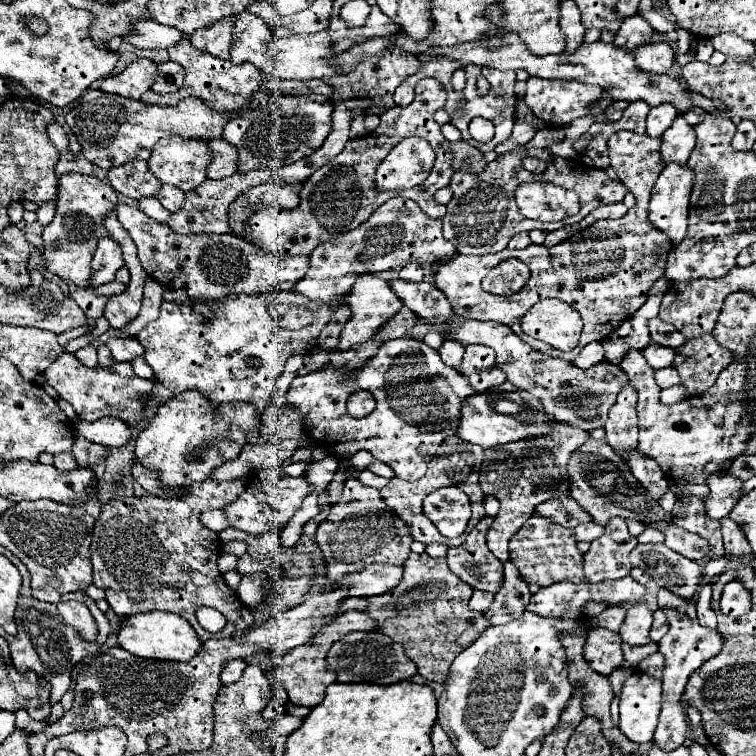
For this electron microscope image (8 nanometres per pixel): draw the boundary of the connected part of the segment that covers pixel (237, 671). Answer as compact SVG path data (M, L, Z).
M232 659L232 661L228 661L228 663L224 665L222 673L220 673L220 681L222 681L224 685L228 685L228 683L240 679L242 671L246 669L246 665L248 665L248 663L246 663L244 659Z

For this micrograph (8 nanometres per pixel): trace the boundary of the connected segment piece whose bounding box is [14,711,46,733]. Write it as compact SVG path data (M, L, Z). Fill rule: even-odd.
M16 711L14 717L16 717L16 729L20 729L20 731L36 733L36 731L44 731L44 727L46 727L46 723L36 723L36 721L32 721L26 711Z

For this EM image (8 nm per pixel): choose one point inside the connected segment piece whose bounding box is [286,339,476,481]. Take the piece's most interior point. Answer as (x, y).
(418, 398)

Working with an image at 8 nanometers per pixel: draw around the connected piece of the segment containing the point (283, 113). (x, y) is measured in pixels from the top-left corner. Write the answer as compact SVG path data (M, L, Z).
M274 91L266 105L256 105L250 111L230 119L222 131L222 139L238 151L238 171L280 169L298 161L302 155L312 155L322 147L330 133L330 115L334 103L324 95L288 95Z

